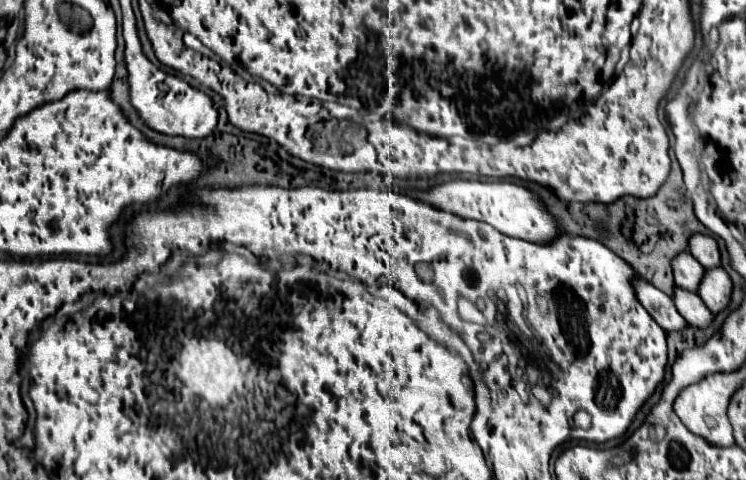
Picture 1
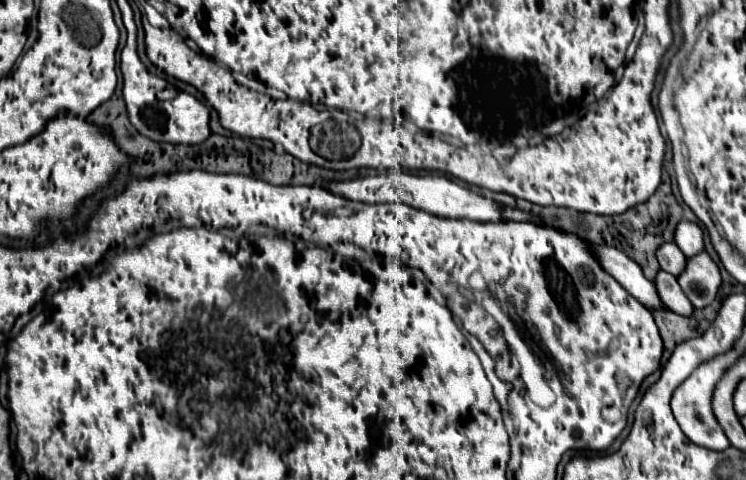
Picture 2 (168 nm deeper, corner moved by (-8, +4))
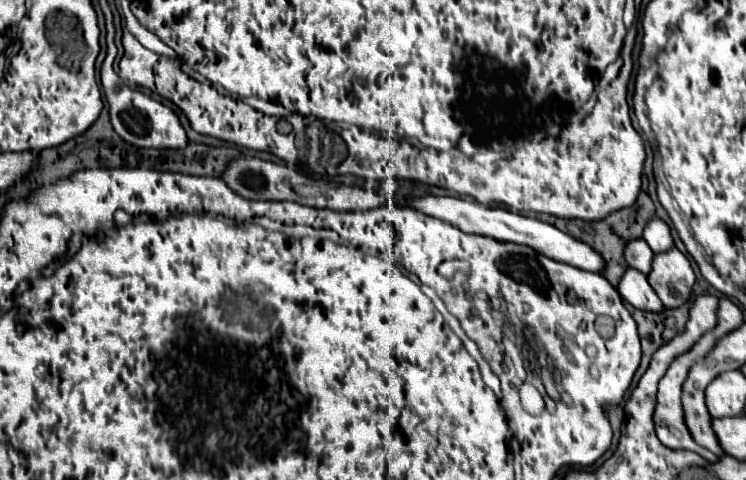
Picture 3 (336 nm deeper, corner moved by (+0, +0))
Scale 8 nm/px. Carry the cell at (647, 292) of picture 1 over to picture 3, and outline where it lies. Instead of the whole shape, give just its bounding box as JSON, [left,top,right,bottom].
[410,195,606,275]

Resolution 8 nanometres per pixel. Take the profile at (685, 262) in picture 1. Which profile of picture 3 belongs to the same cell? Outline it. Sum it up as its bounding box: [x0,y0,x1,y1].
[624,239,656,275]

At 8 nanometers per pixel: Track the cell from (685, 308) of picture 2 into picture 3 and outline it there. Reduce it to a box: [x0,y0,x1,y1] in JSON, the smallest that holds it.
[618,269,664,313]

